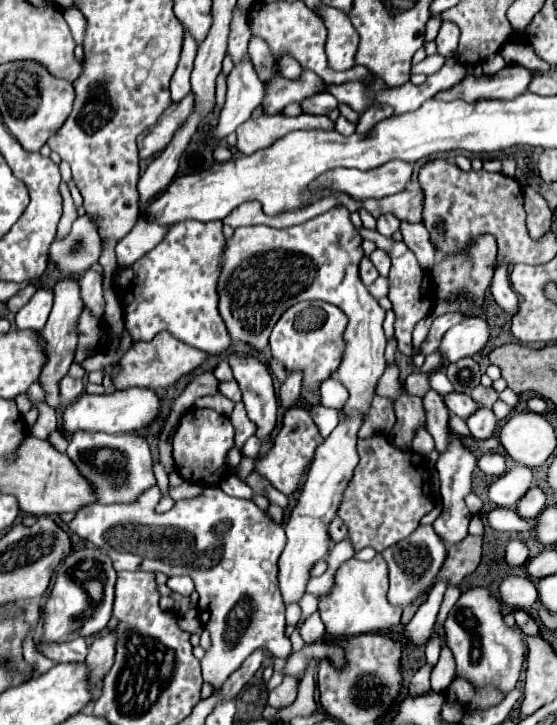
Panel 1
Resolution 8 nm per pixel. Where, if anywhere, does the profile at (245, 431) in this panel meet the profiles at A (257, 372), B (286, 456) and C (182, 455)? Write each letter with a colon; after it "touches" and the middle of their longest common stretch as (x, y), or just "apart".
A: touches (248, 417)
B: apart
C: touches (233, 429)

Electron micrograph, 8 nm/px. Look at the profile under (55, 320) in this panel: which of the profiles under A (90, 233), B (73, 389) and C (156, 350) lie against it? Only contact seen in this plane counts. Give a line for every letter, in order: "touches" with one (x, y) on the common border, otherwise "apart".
A: touches (70, 274)
B: touches (58, 389)
C: apart

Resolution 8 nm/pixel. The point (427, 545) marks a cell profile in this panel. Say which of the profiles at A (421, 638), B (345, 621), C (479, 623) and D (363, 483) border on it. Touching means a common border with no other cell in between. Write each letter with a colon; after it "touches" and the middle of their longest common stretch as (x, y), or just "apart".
A: touches (431, 588)
B: touches (388, 584)
C: apart
D: touches (399, 541)

